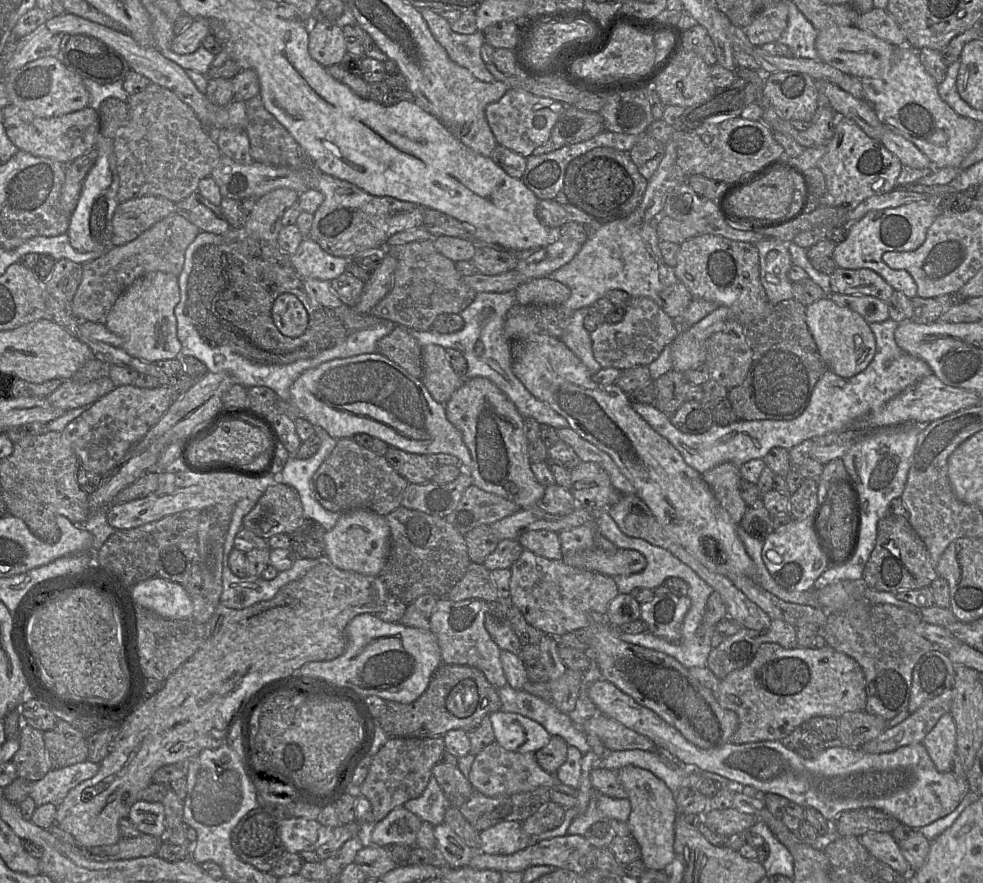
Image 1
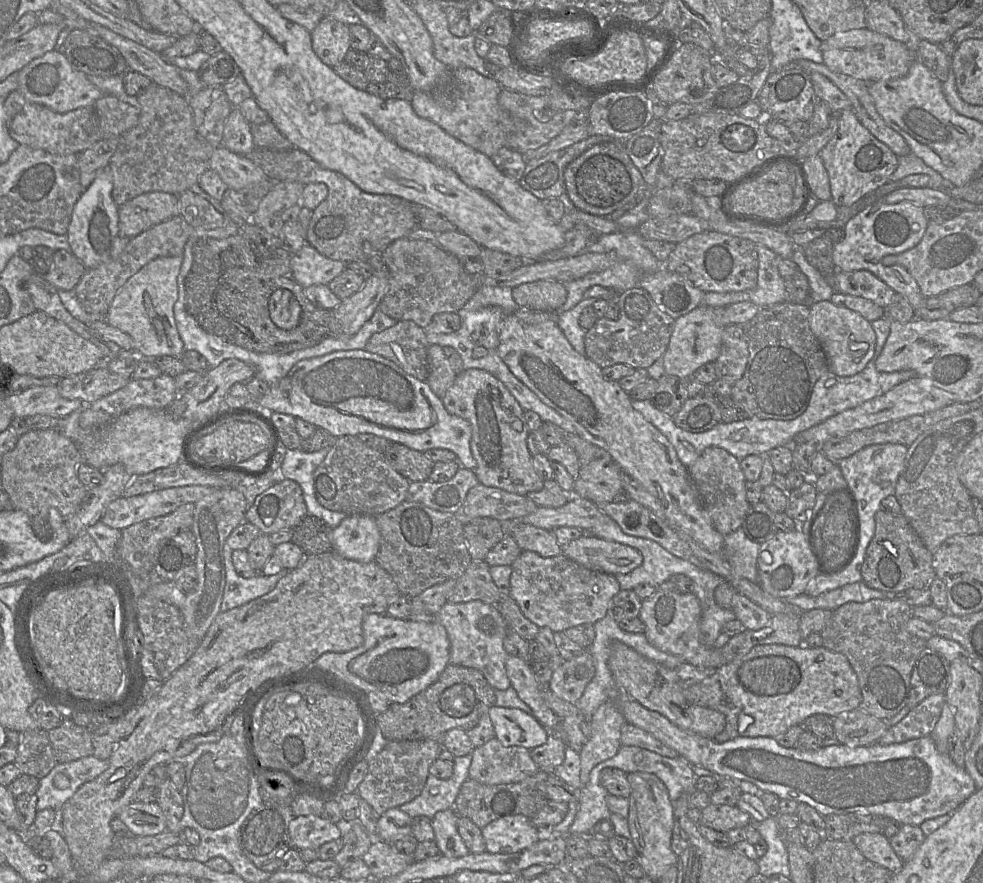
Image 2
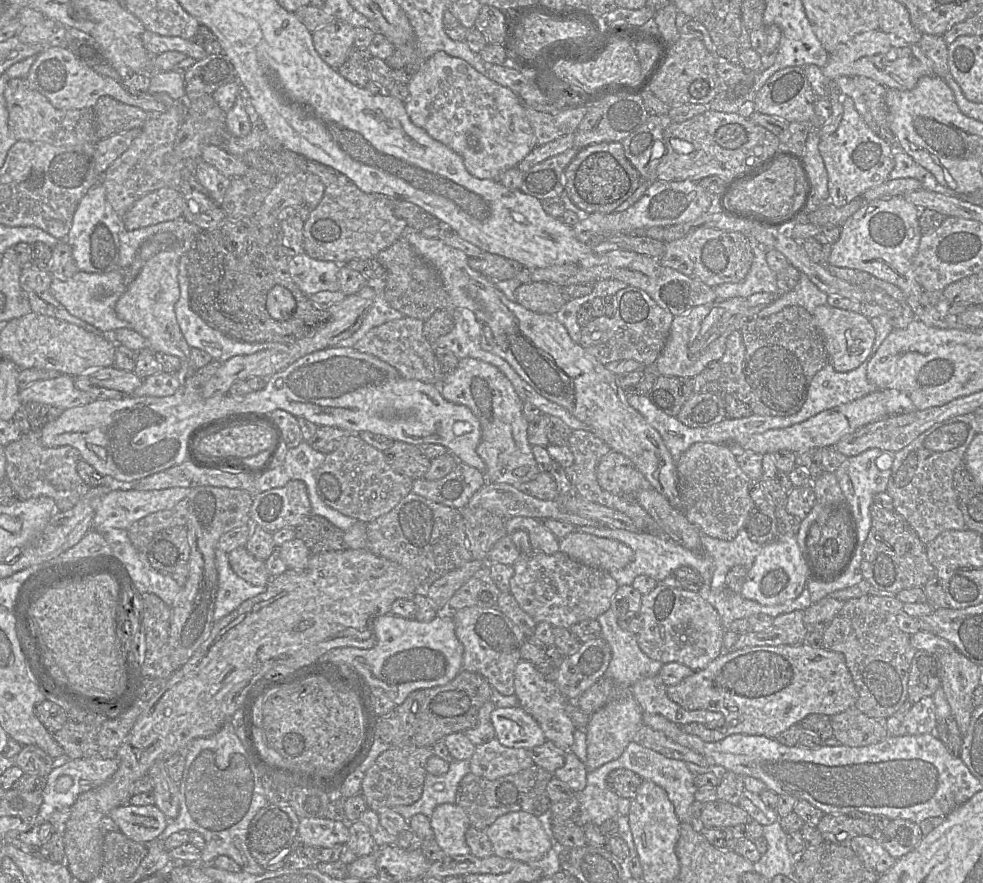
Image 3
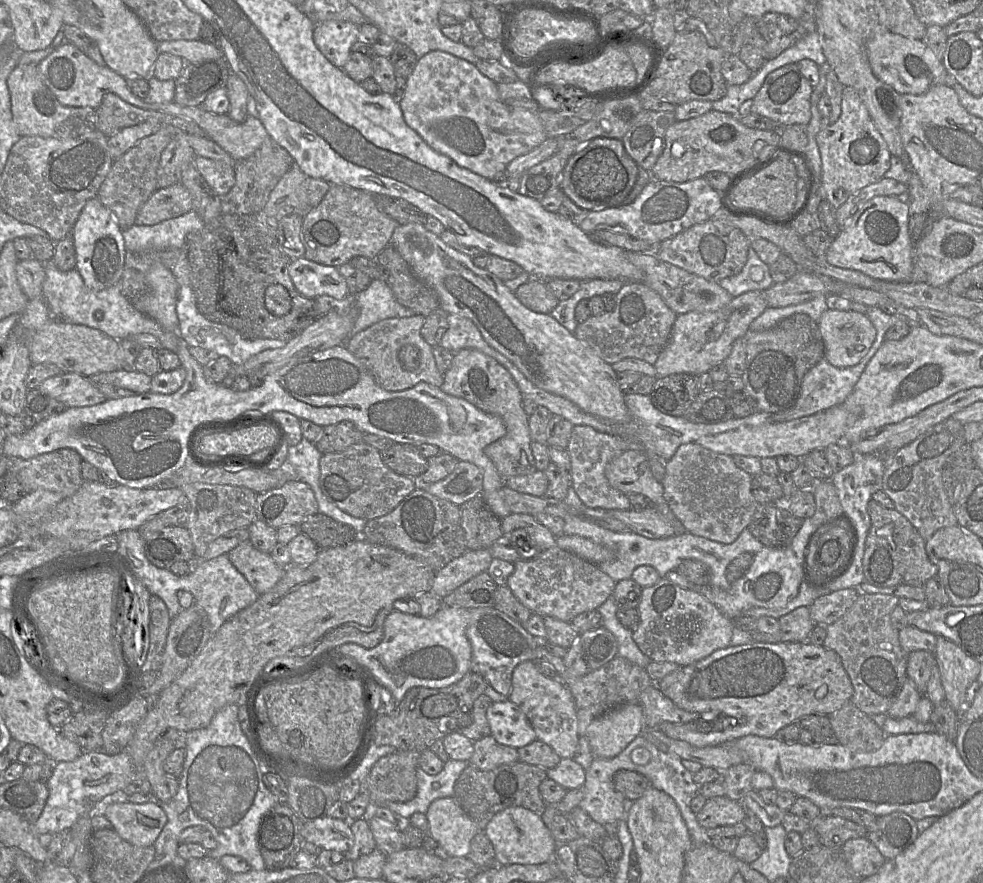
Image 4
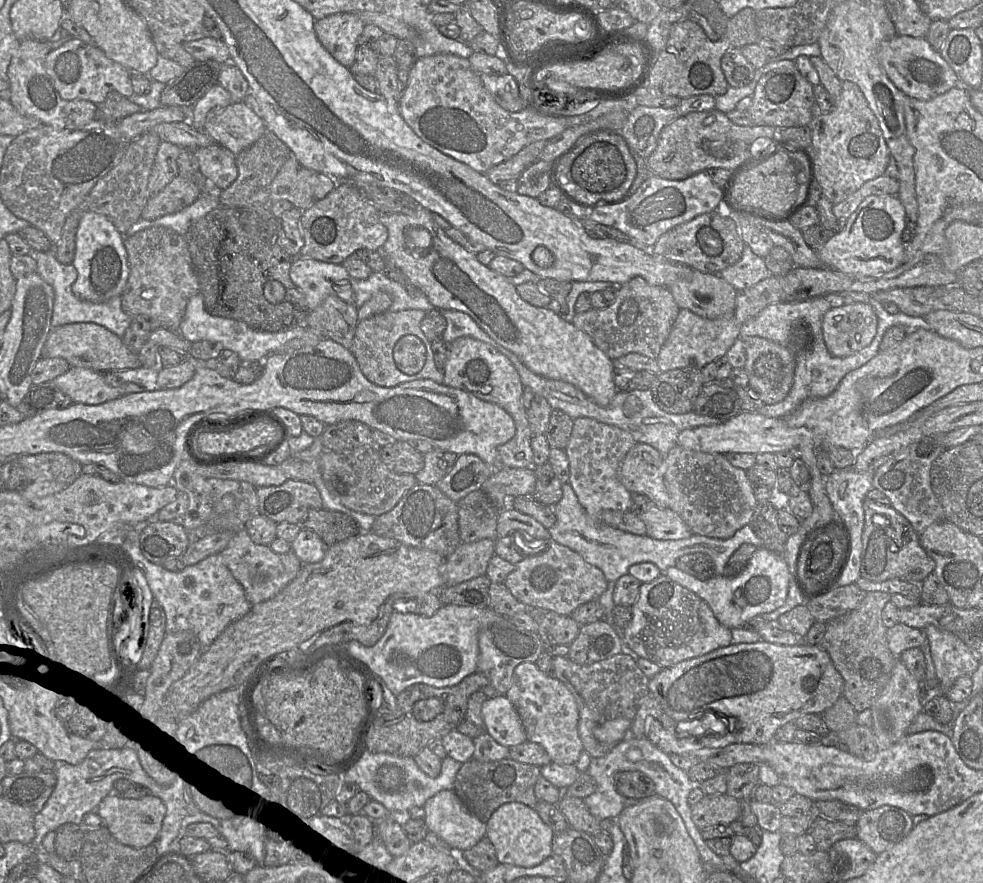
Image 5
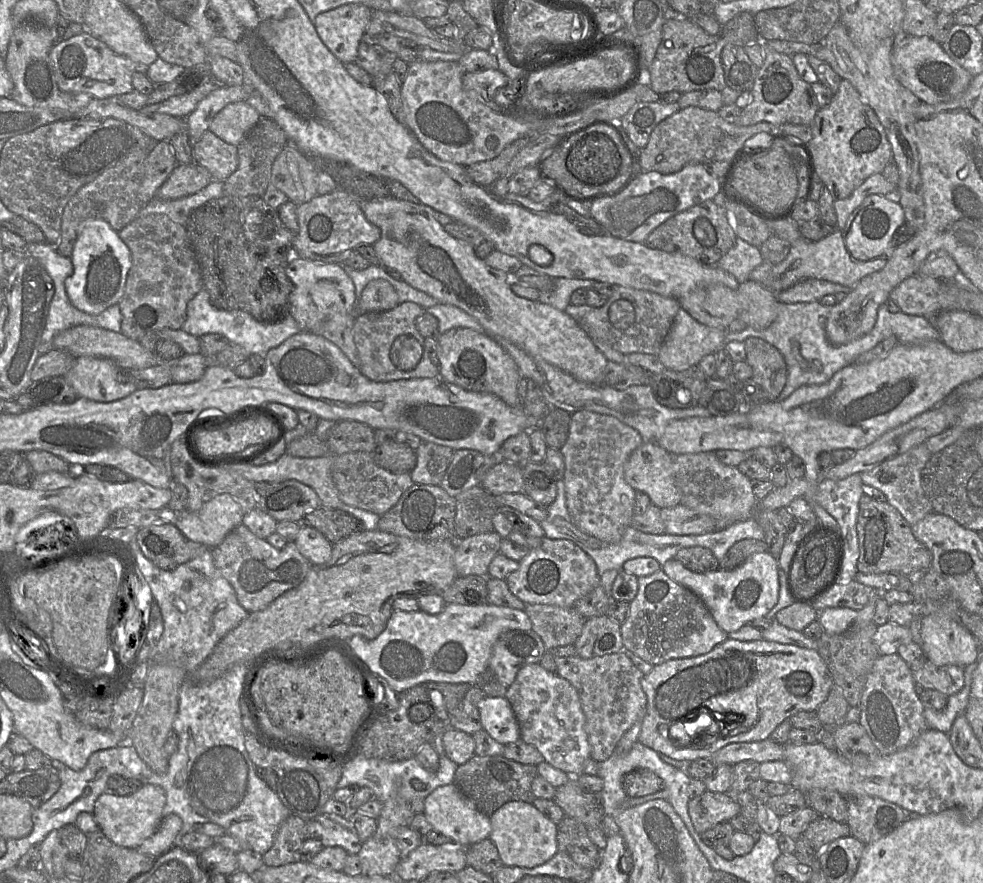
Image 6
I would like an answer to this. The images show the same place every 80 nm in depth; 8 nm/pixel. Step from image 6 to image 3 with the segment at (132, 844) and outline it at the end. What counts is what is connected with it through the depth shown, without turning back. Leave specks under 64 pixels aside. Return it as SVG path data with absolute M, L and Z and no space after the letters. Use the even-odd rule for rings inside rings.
M126 804L112 809L108 816L118 825L119 831L129 839L148 843L166 828L168 819L155 805Z

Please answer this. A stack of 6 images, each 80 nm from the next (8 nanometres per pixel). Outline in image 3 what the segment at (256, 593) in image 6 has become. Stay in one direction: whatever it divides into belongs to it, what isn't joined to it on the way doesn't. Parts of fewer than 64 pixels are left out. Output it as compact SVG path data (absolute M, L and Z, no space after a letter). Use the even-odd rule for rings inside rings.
M245 546L232 550L228 557L233 571L248 583L254 586L267 586L271 580L265 561L255 558Z

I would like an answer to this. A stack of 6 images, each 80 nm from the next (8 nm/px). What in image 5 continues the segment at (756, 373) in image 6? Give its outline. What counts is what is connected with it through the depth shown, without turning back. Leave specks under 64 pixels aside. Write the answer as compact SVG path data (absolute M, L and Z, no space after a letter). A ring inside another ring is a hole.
M752 336L743 340L746 350L744 370L749 378L749 385L759 394L764 405L783 401L793 385L796 366L795 354L787 347L762 337Z

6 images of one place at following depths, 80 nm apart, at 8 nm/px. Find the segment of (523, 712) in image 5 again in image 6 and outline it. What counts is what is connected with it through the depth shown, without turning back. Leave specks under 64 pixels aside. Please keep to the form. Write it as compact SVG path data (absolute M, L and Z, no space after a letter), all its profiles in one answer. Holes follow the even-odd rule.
M539 663L523 666L516 674L514 682L507 688L505 698L509 701L517 719L520 740L531 744L542 754L544 761L567 773L579 776L590 755L590 745L585 731L586 717L577 690L566 679L544 669Z

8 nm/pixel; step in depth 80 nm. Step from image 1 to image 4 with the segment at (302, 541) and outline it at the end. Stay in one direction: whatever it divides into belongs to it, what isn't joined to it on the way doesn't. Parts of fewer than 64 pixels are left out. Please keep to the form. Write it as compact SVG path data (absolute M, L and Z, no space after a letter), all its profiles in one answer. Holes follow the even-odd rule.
M320 512L307 516L299 527L319 549L346 545L360 537L351 526Z

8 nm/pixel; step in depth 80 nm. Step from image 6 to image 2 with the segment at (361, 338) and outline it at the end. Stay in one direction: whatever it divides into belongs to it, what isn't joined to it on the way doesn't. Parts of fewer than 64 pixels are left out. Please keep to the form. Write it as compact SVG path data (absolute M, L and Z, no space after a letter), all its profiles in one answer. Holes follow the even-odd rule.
M397 321L390 328L373 334L364 350L392 361L418 380L426 381L429 346L423 328L413 321Z

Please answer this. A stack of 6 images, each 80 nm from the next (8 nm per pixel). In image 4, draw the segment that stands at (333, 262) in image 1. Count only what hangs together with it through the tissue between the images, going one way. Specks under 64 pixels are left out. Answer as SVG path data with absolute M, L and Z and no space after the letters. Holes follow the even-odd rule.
M302 256L291 261L289 275L296 289L305 297L316 299L329 295L341 300L350 296L338 267L319 264Z

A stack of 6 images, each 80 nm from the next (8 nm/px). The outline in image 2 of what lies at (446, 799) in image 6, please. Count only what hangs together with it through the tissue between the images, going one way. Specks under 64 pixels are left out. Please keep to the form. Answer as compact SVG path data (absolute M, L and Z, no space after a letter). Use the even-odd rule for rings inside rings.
M454 809L437 812L431 819L435 843L441 855L450 858L460 858L468 855L469 849L458 833L458 814Z

